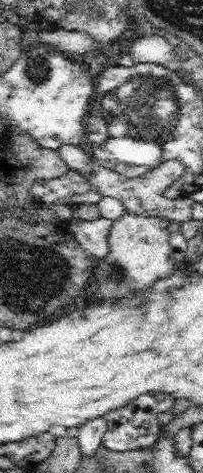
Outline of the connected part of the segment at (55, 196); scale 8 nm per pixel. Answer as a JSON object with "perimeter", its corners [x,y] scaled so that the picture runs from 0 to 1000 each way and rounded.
{"perimeter":[[[335,357],[335,362],[281,376],[187,378],[143,393],[143,406],[163,419],[182,419],[207,431],[286,431],[320,427],[320,419],[468,404],[468,395],[438,389],[389,362]]]}

